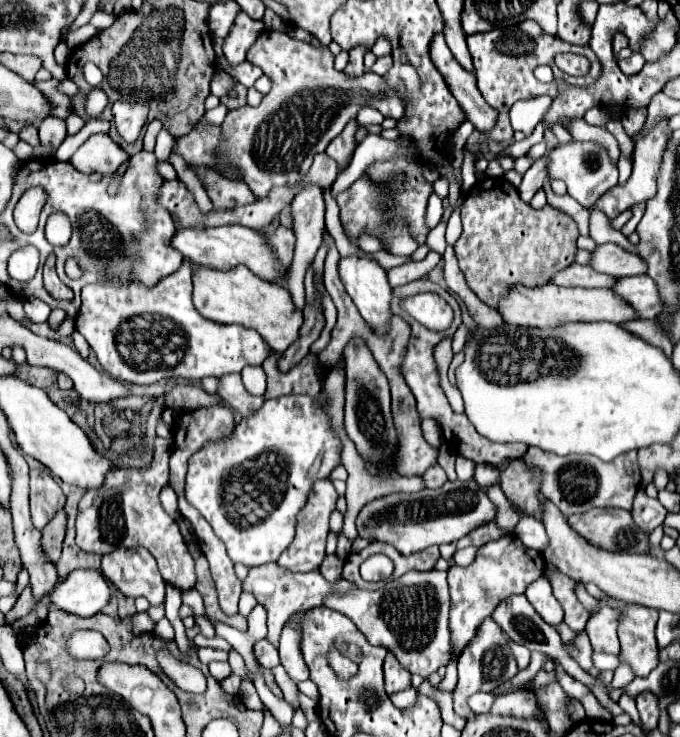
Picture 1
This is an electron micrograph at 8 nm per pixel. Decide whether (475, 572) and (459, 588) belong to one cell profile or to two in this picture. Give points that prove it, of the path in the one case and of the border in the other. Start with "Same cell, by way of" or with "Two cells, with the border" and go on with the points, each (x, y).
Same cell, by way of (470, 582)

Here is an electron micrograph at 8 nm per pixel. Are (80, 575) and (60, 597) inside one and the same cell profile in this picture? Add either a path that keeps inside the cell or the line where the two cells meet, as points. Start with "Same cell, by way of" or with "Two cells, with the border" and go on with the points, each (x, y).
Same cell, by way of (69, 586)

